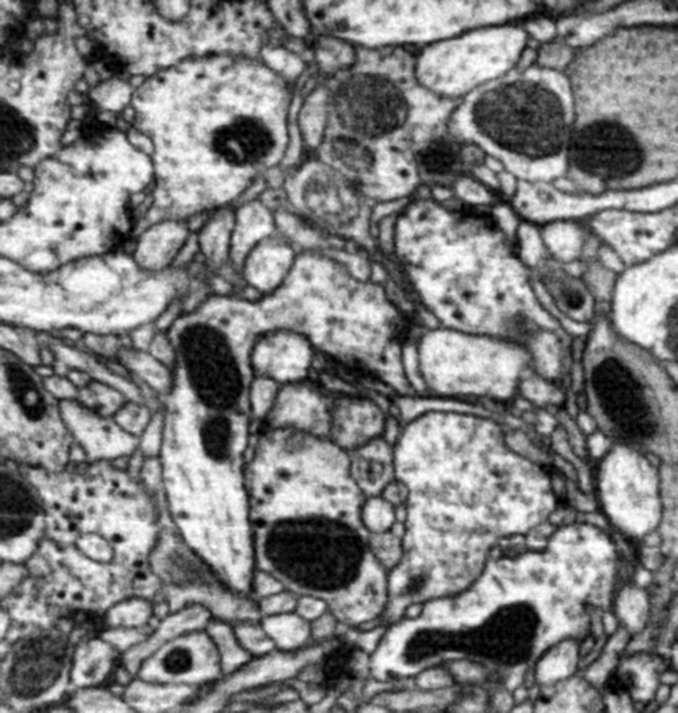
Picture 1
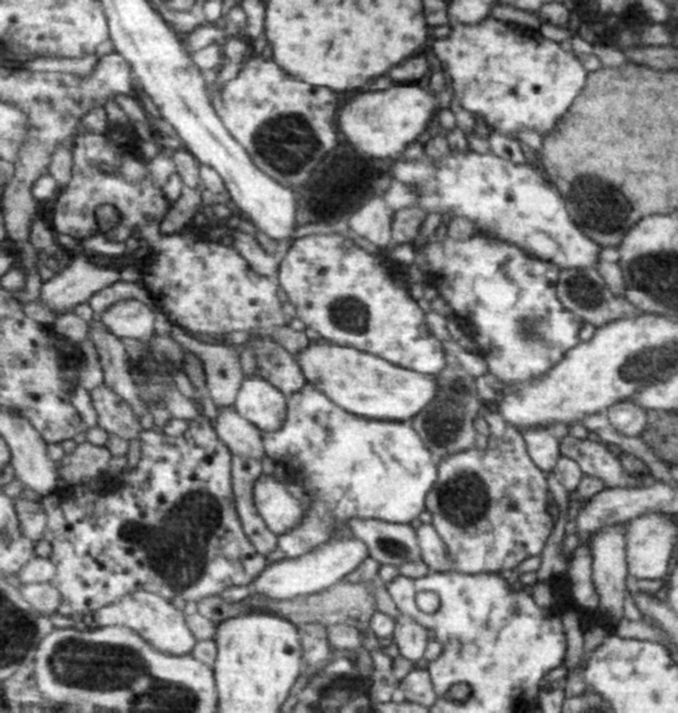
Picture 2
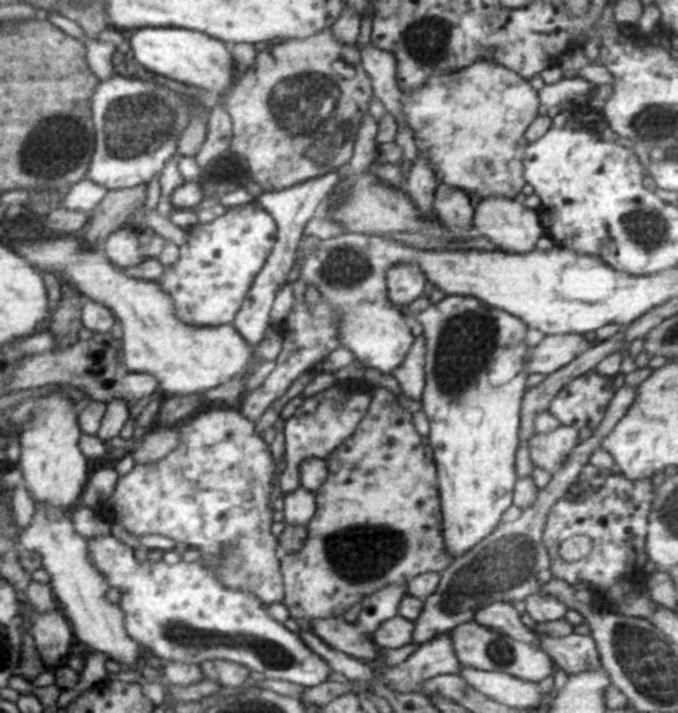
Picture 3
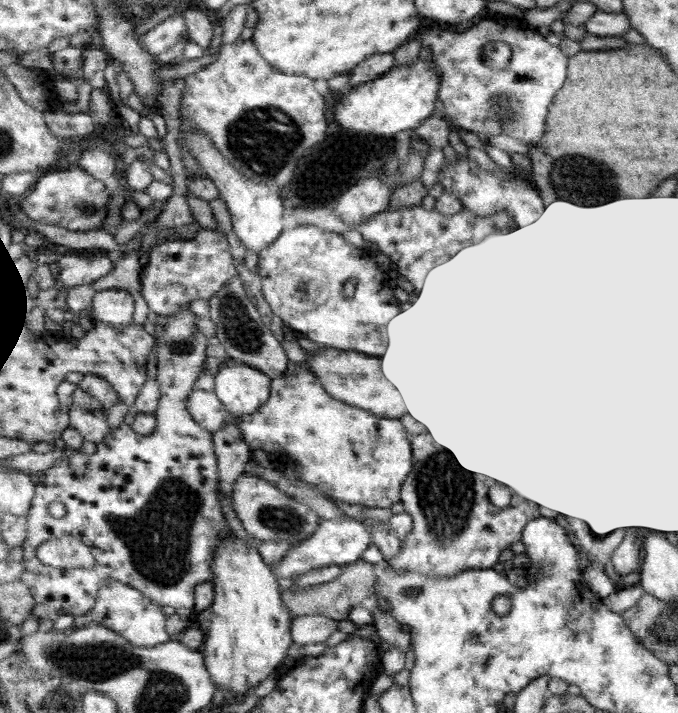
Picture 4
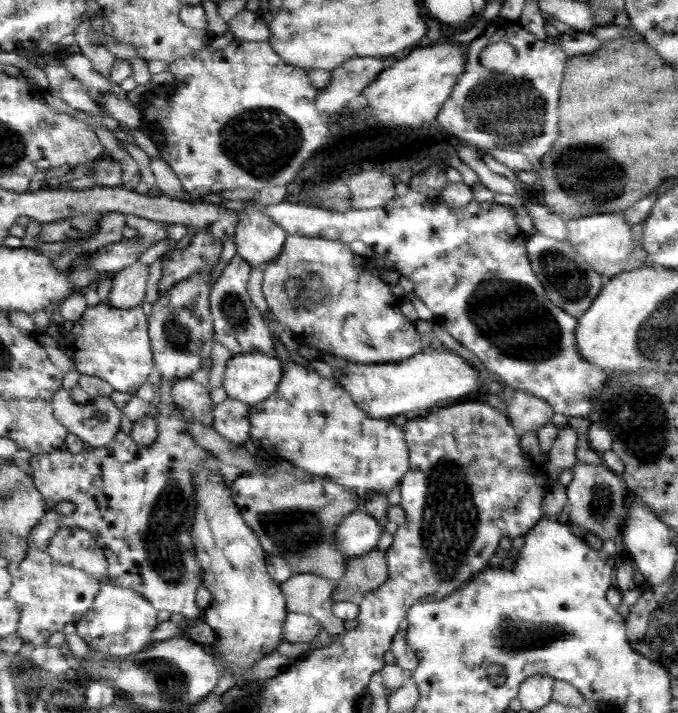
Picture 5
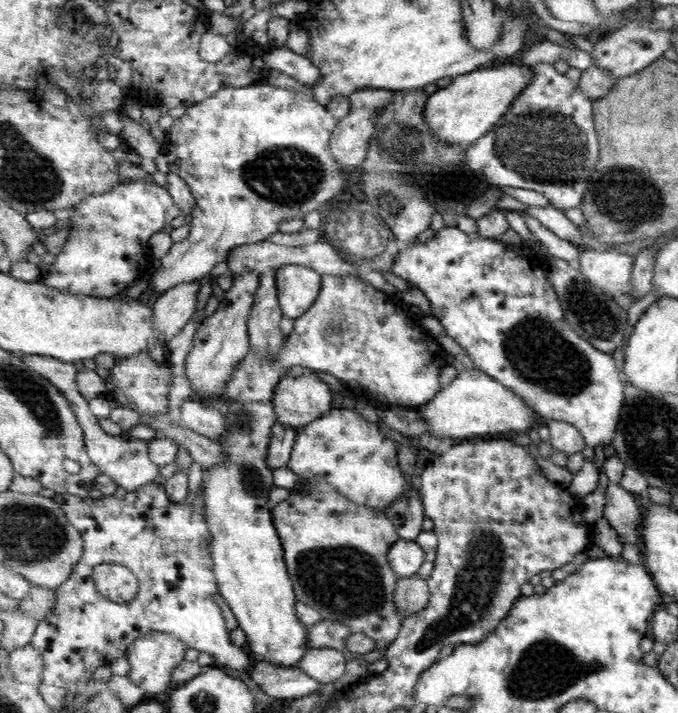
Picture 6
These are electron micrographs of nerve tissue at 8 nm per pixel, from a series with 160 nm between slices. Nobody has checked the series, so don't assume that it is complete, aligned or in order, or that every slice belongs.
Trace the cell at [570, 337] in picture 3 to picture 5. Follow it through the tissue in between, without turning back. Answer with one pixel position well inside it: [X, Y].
[191, 396]

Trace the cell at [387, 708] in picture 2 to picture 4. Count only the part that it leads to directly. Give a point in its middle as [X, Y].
[398, 703]

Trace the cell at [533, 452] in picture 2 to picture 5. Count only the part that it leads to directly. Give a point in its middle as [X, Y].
[529, 413]

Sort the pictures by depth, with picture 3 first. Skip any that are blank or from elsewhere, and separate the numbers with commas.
3, 1, 6, 5, 4, 2

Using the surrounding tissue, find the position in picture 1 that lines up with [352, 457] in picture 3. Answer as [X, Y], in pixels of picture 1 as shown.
[326, 458]

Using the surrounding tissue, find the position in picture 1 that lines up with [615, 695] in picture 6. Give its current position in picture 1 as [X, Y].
[583, 661]

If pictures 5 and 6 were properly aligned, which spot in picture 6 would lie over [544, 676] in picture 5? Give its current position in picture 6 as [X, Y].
[576, 710]

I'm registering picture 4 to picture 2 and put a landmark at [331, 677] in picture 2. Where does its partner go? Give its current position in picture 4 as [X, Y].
[314, 669]

